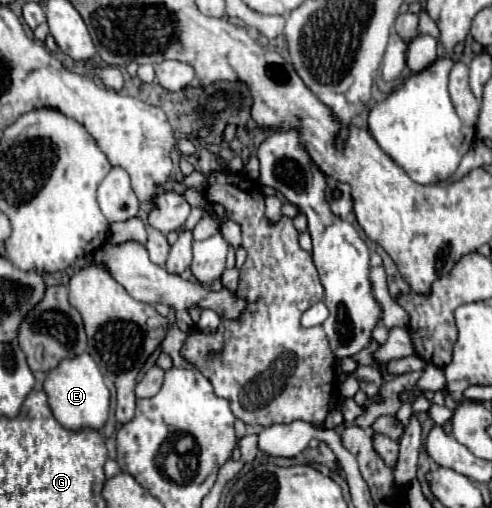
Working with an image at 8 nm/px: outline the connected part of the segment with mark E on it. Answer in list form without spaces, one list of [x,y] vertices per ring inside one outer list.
[[[81,354],[73,360],[63,360],[47,374],[43,390],[49,398],[49,408],[55,420],[67,430],[99,430],[109,416],[109,390],[103,382],[103,374],[89,354]]]

